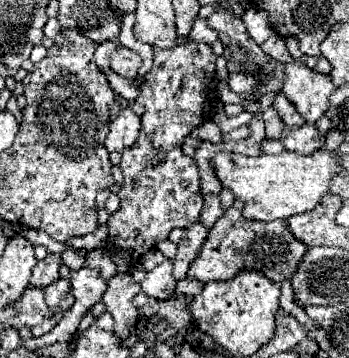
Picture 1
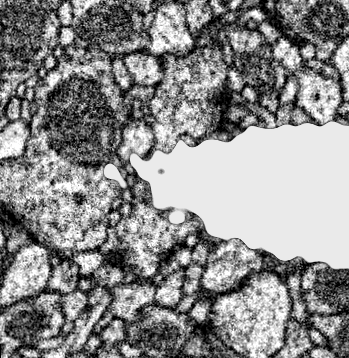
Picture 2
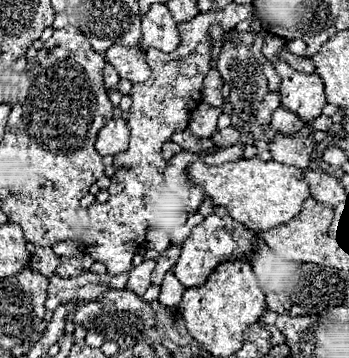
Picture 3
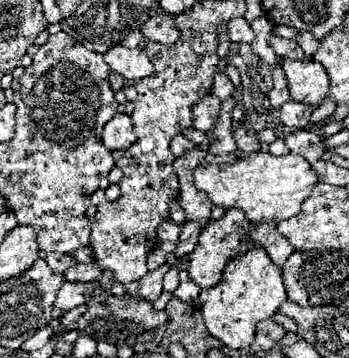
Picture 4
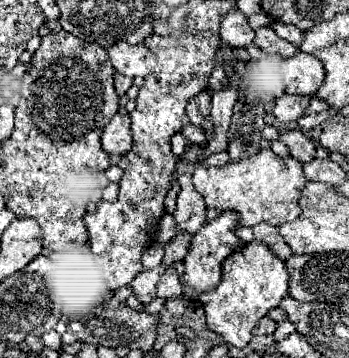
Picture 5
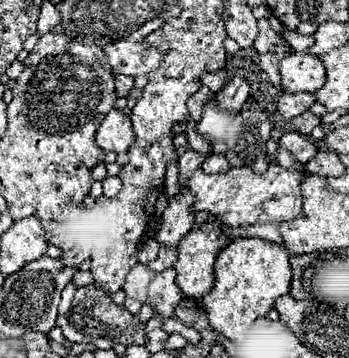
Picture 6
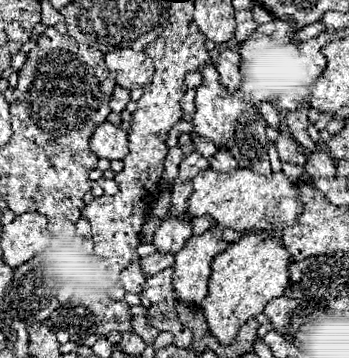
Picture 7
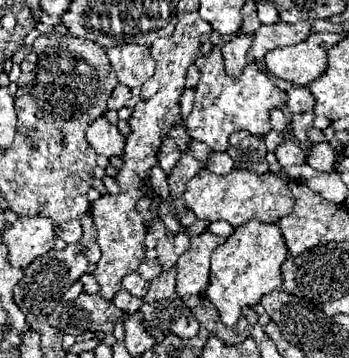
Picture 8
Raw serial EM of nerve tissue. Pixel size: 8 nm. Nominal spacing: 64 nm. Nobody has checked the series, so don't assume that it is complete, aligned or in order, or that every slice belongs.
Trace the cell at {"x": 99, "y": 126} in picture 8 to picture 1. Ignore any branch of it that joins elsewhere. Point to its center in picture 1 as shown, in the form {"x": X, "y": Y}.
{"x": 126, "y": 127}

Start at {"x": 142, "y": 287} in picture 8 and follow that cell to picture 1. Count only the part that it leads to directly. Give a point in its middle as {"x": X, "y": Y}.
{"x": 160, "y": 284}

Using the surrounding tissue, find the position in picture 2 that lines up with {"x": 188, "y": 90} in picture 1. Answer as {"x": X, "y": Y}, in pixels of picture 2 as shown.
{"x": 201, "y": 99}

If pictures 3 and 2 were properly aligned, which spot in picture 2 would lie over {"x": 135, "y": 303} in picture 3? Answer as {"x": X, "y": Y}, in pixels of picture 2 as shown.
{"x": 163, "y": 318}

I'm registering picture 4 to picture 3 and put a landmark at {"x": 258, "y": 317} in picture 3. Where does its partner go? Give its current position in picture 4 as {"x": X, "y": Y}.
{"x": 277, "y": 309}

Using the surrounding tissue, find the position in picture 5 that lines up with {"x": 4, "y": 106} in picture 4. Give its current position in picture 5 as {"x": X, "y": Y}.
{"x": 2, "y": 107}

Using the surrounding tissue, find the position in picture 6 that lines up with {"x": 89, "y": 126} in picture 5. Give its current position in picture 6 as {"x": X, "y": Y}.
{"x": 86, "y": 123}

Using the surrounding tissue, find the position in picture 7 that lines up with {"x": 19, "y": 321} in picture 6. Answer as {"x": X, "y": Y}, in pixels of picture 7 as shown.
{"x": 19, "y": 319}

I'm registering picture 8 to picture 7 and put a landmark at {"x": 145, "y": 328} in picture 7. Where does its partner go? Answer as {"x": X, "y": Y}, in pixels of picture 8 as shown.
{"x": 151, "y": 330}

